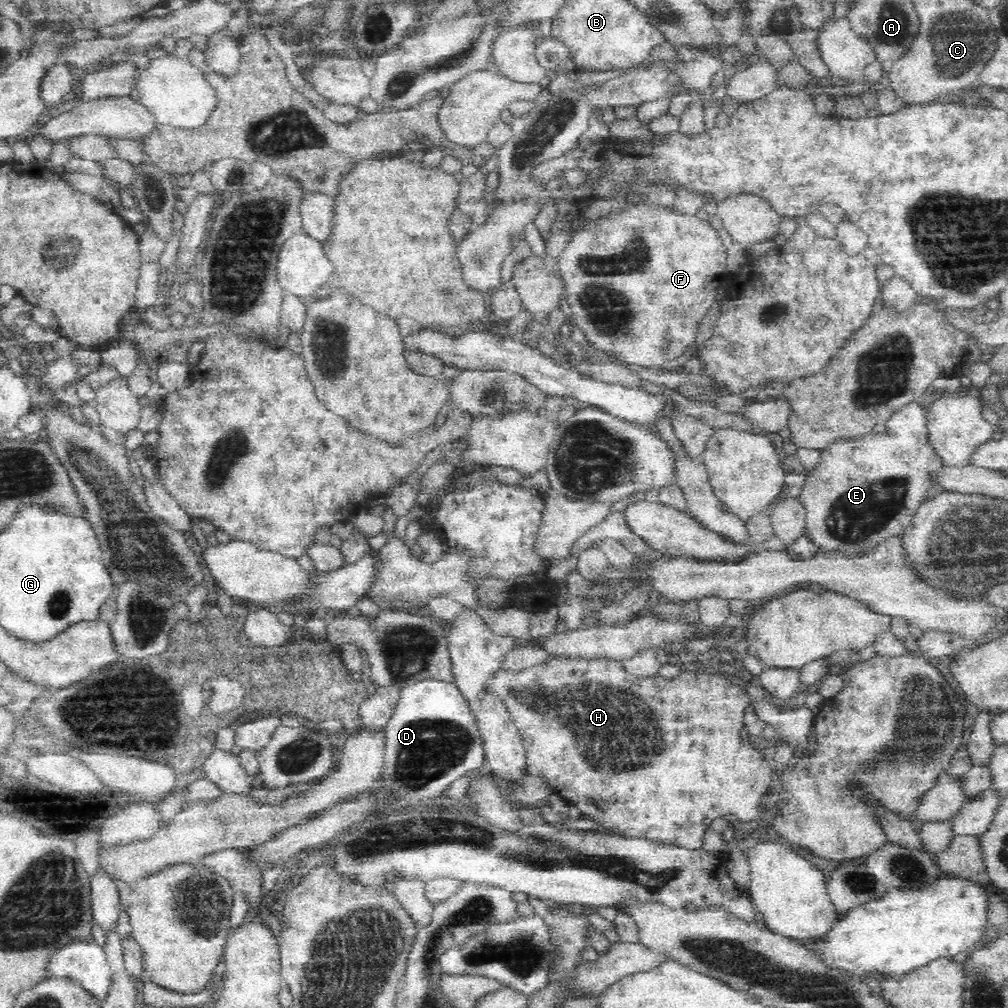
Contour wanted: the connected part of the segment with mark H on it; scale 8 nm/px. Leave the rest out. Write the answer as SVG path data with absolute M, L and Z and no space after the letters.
M550 657L548 660L536 666L527 666L523 669L496 669L490 679L487 680L485 691L496 695L500 703L504 703L507 711L517 726L527 756L527 771L531 775L544 775L548 777L553 792L560 795L571 808L572 812L584 816L595 822L597 826L605 828L606 832L614 833L624 839L648 839L658 844L669 844L686 850L698 850L702 848L704 832L710 828L714 818L734 814L740 822L752 822L757 820L758 812L770 793L770 787L774 781L776 766L764 758L764 753L753 739L746 740L740 736L740 730L744 727L743 718L745 708L750 704L747 692L736 686L734 680L728 680L726 674L707 674L703 671L688 670L684 668L674 678L664 678L662 674L638 676L630 673L622 659L612 657Z

